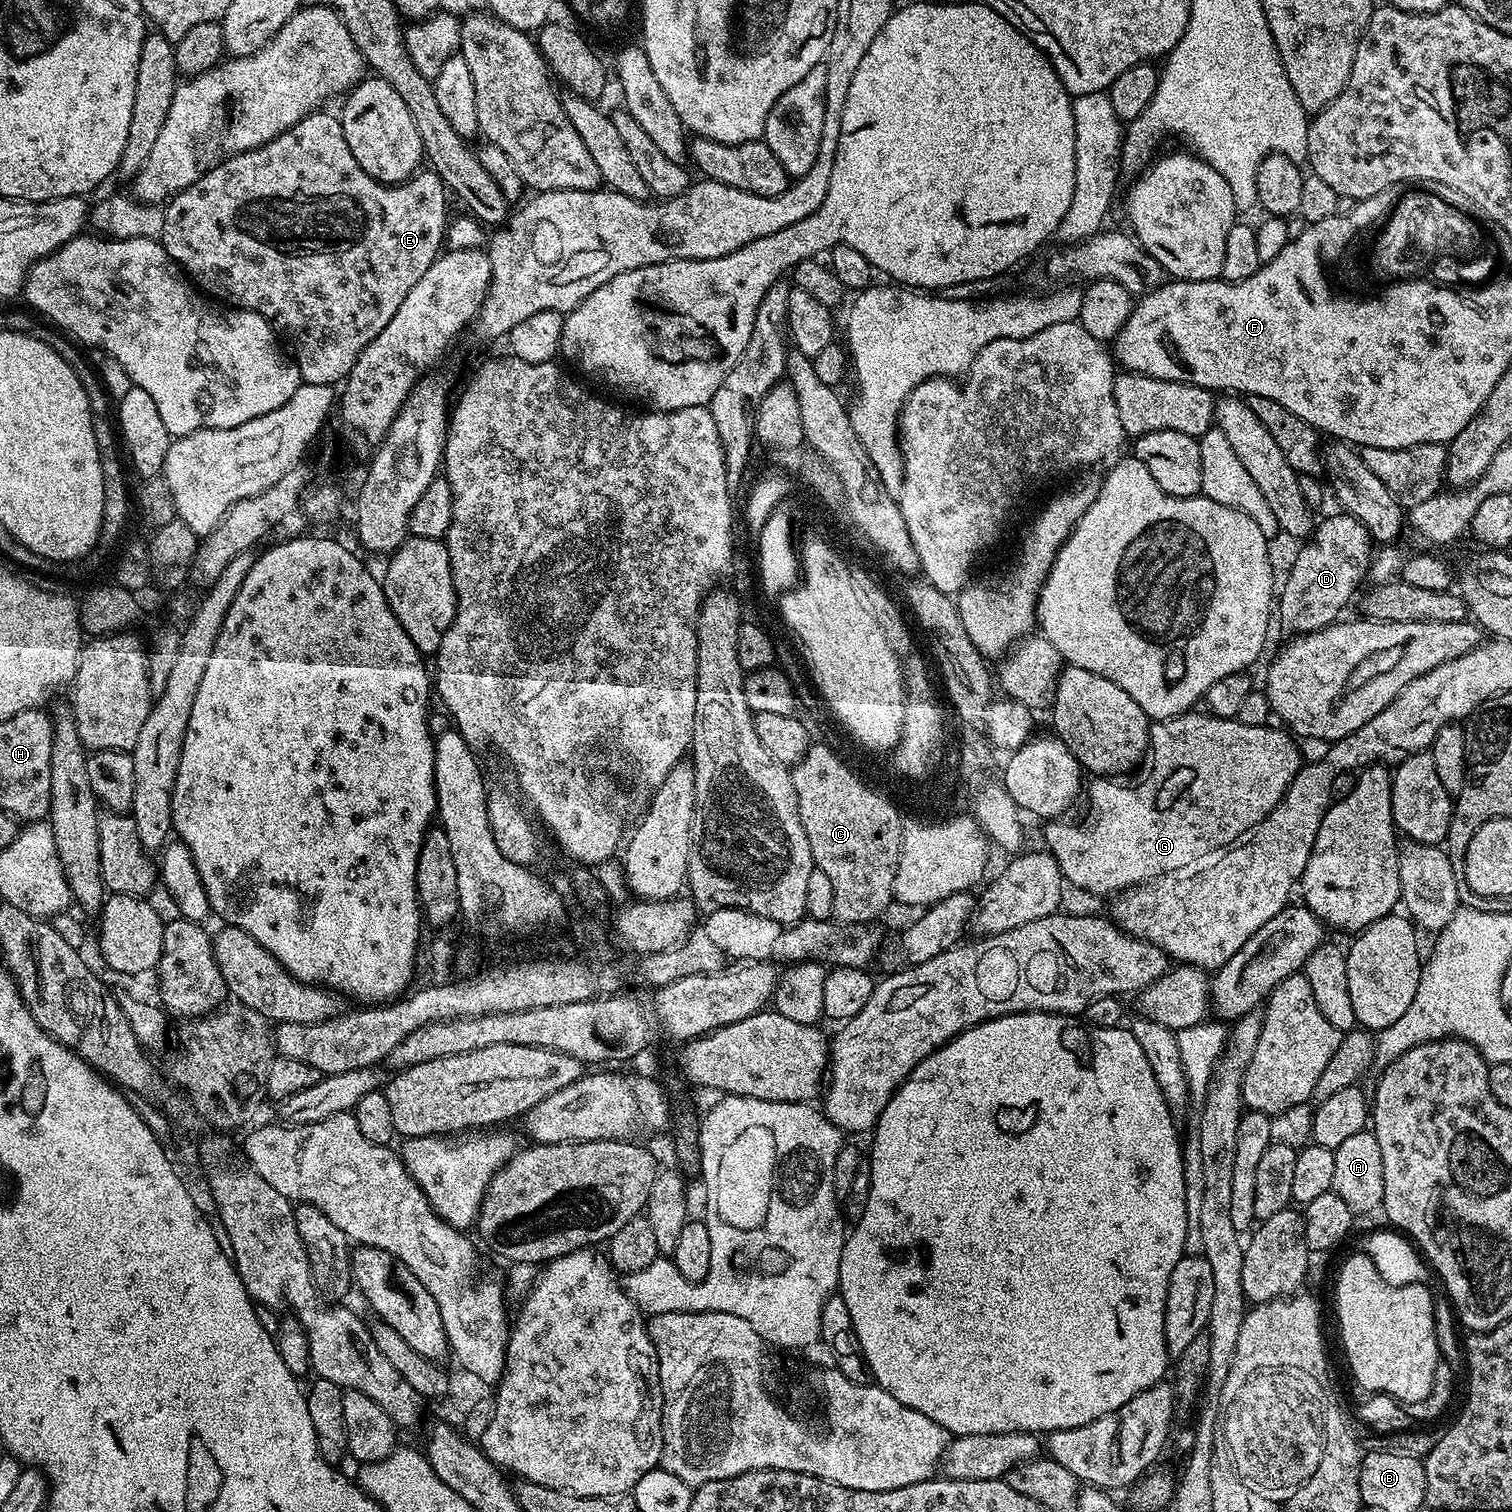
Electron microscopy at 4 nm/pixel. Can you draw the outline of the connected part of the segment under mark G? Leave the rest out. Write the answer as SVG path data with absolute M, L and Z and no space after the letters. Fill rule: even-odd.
M1185 714L1175 716L1172 720L1161 720L1153 723L1150 728L1150 760L1152 756L1152 769L1148 772L1148 777L1141 782L1137 788L1123 788L1120 784L1111 784L1113 781L1108 778L1093 779L1093 784L1086 788L1086 800L1088 796L1088 820L1081 824L1060 824L1064 822L1052 822L1044 832L1044 840L1047 851L1057 860L1063 879L1073 884L1076 888L1081 888L1084 892L1093 892L1096 896L1115 897L1117 894L1125 892L1128 888L1137 888L1140 884L1150 884L1154 880L1159 880L1169 874L1180 874L1193 866L1199 865L1205 858L1235 845L1245 834L1251 833L1257 824L1262 823L1278 806L1278 802L1286 793L1293 778L1302 767L1300 760L1300 748L1295 744L1287 731L1273 726L1242 726L1237 720L1223 720L1217 716L1207 714Z

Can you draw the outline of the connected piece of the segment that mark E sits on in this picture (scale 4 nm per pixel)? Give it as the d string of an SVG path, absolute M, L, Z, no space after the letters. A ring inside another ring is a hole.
M324 111L311 112L306 118L287 128L281 136L276 136L260 148L238 152L211 165L207 172L203 172L190 186L186 186L186 190L176 193L167 201L162 234L158 239L168 252L168 257L180 265L201 293L225 305L246 308L249 312L262 314L262 318L270 322L272 331L276 333L281 345L295 360L303 383L336 386L348 377L362 350L366 350L366 346L370 346L370 342L374 342L374 338L378 338L378 334L386 330L390 318L398 314L398 306L402 306L406 294L410 294L410 289L418 283L418 278L422 278L422 274L430 270L430 266L440 255L446 240L446 229L450 223L450 215L448 216L450 196L438 173L431 170L417 170L401 184L383 184L382 181L366 174L366 170L358 166L358 158L354 158L350 146L346 146L339 115L332 113L331 116ZM412 204L420 208L420 212L412 212Z

